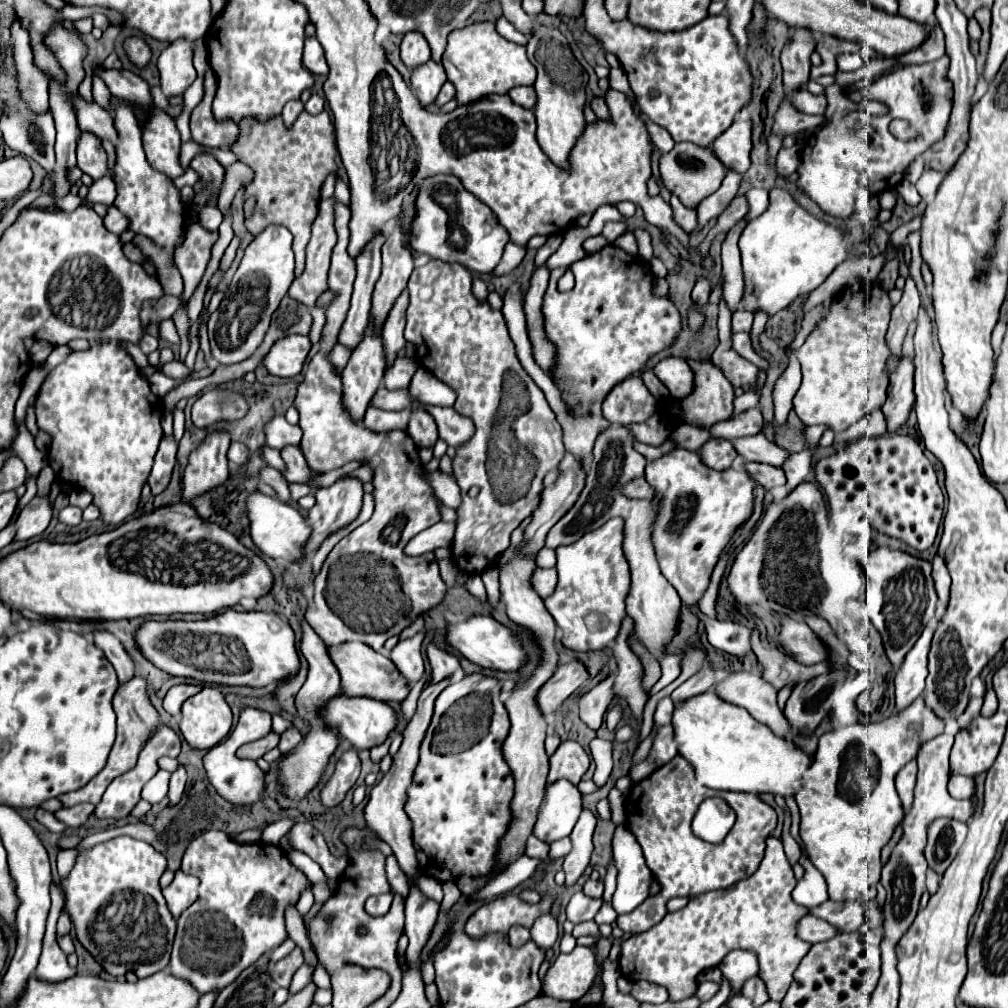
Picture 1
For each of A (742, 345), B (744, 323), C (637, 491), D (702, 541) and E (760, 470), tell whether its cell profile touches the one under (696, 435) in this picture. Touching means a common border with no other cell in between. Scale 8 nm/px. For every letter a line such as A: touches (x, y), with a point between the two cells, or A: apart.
A: apart
B: apart
C: apart
D: touches (688, 449)
E: apart

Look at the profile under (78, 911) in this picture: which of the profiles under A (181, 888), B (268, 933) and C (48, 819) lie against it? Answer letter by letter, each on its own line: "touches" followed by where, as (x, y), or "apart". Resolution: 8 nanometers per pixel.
A: touches (167, 904)
B: touches (172, 944)
C: apart

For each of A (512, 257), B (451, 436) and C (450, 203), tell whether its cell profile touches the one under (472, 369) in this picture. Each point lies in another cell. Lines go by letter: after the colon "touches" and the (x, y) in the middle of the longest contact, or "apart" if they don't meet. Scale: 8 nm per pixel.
A: apart
B: touches (465, 418)
C: touches (452, 263)

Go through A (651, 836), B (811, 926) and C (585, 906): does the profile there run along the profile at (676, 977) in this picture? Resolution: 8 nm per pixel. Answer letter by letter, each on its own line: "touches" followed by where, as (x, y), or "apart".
A: touches (741, 879)
B: touches (797, 932)
C: apart

